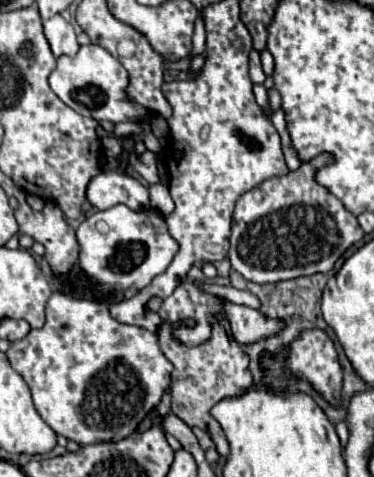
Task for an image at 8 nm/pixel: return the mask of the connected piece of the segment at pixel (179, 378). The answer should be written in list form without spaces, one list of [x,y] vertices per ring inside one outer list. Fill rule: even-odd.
[[[169,322],[159,324],[157,342],[159,342],[159,348],[165,354],[165,358],[173,364],[171,384],[169,384],[173,414],[177,414],[187,426],[199,426],[201,428],[201,422],[205,422],[207,432],[217,446],[217,452],[221,456],[227,456],[229,454],[227,438],[225,438],[219,422],[209,414],[209,410],[219,400],[223,400],[227,396],[243,394],[245,390],[249,390],[253,386],[253,376],[249,372],[247,354],[241,350],[239,342],[235,338],[231,338],[225,332],[225,328],[217,322],[211,326],[211,338],[207,342],[203,342],[201,346],[187,348],[183,342],[179,342],[173,336],[173,328],[171,328]]]

